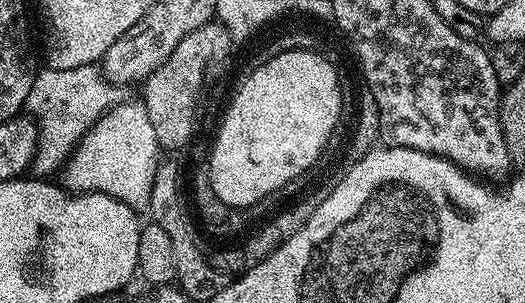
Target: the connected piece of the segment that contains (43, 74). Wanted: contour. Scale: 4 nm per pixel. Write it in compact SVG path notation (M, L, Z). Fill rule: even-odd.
M45 66L34 73L32 90L28 90L25 111L38 126L38 150L34 153L32 172L35 177L46 178L65 165L82 135L105 112L119 103L119 85L111 84L97 67L56 70Z

